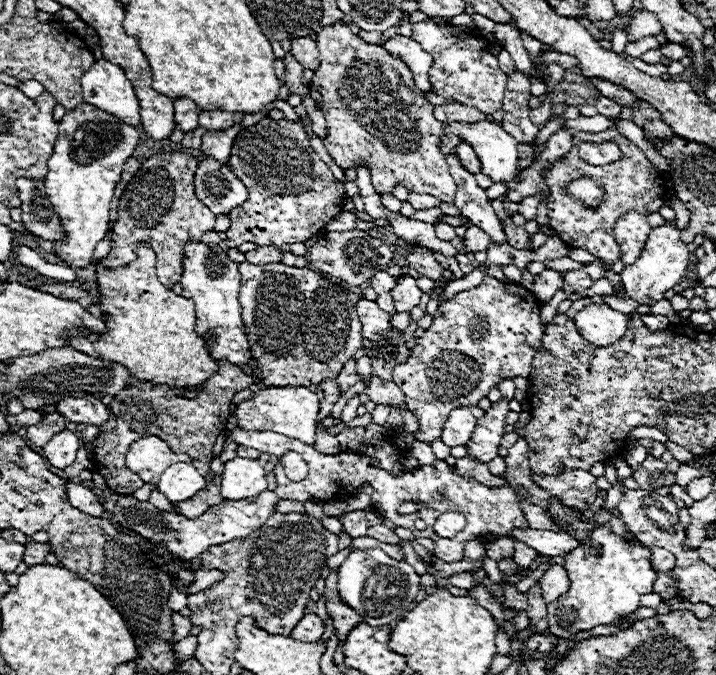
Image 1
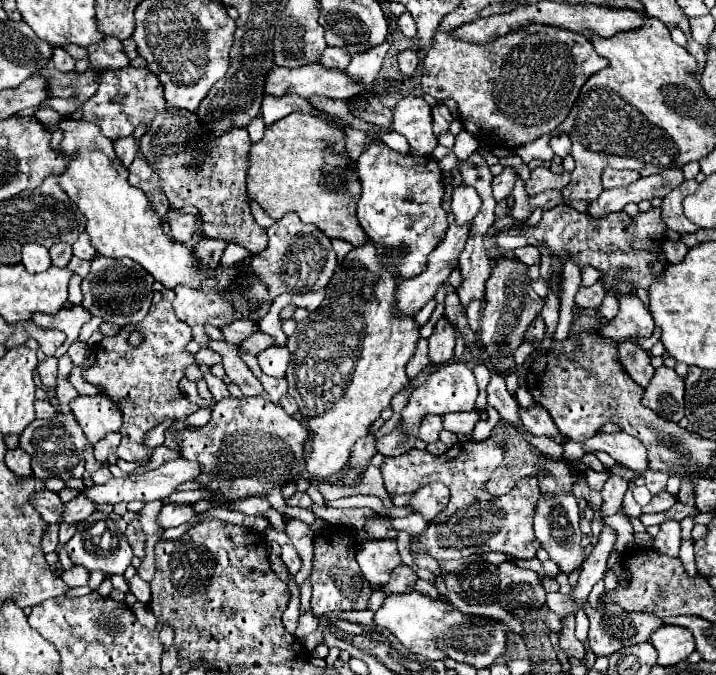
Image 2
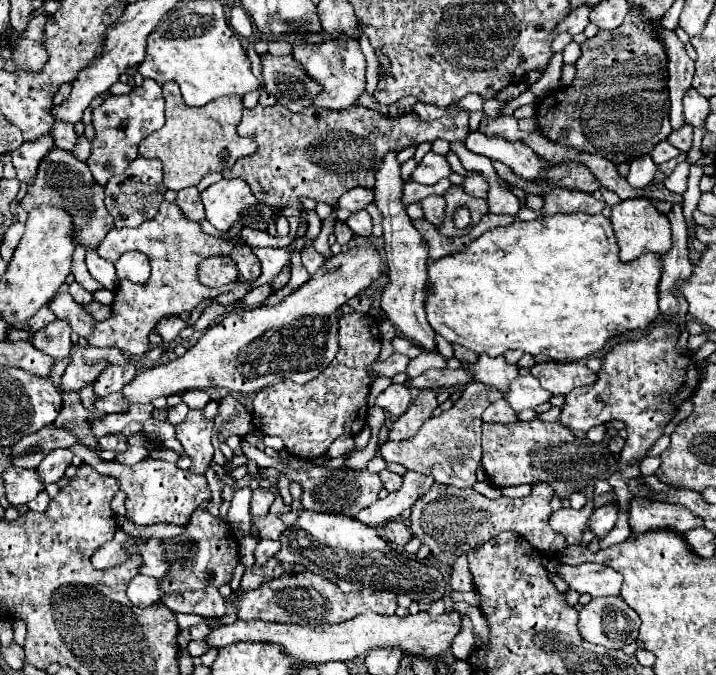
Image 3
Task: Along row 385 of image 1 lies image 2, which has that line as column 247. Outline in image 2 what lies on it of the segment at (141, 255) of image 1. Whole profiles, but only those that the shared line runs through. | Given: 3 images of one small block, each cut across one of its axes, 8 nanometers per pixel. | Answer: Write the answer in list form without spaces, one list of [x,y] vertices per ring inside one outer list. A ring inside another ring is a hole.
[[[290,114],[270,126],[266,126],[264,130],[264,138],[254,144],[248,152],[248,170],[246,170],[246,196],[250,202],[256,202],[264,208],[264,212],[278,220],[280,216],[284,216],[286,212],[298,212],[300,220],[304,220],[306,224],[314,224],[318,226],[326,236],[330,238],[342,238],[346,242],[350,242],[352,246],[362,246],[366,242],[366,234],[360,228],[358,220],[356,220],[356,208],[352,204],[356,204],[356,200],[360,198],[360,184],[358,184],[358,176],[352,170],[344,170],[344,168],[326,168],[324,156],[322,156],[322,148],[326,140],[338,142],[340,148],[344,148],[344,134],[326,124],[324,120],[312,116],[312,114]]]

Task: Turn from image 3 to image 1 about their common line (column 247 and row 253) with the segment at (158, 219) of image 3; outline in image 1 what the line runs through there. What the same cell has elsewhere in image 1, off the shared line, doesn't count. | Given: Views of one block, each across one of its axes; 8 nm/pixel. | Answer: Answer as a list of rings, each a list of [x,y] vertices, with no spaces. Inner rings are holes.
[[[256,248],[252,252],[246,252],[246,260],[252,264],[272,264],[282,262],[280,252],[276,248]]]

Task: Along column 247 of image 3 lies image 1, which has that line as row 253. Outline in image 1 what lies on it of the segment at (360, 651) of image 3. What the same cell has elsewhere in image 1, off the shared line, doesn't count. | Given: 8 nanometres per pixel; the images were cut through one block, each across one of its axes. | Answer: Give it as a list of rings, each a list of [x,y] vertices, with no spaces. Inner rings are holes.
[[[630,210],[624,216],[620,216],[614,232],[616,232],[616,242],[620,244],[620,252],[622,252],[620,260],[626,266],[634,264],[640,258],[650,230],[652,228],[648,224],[648,216],[636,210]]]

